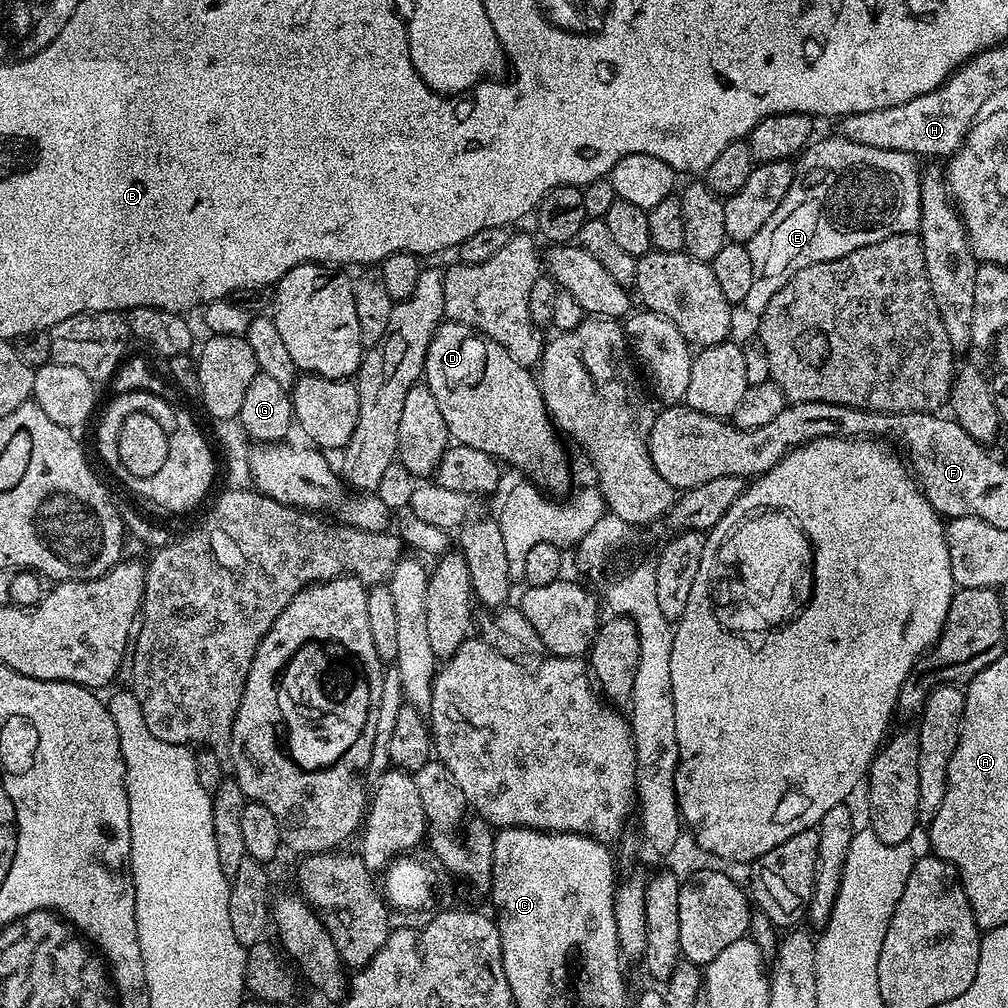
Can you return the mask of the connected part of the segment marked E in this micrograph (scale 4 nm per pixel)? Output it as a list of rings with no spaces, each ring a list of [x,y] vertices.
[[[833,134],[829,140],[818,140],[809,143],[799,157],[798,163],[795,165],[796,177],[792,179],[792,185],[786,198],[782,198],[782,206],[778,206],[778,210],[774,210],[770,222],[766,222],[766,226],[762,226],[762,230],[758,230],[758,234],[754,234],[754,238],[747,243],[750,262],[754,266],[754,282],[750,286],[750,294],[746,294],[744,299],[743,311],[753,312],[753,314],[764,312],[770,298],[774,298],[774,294],[778,294],[778,290],[782,290],[782,286],[786,286],[786,282],[790,282],[790,278],[794,278],[794,274],[798,274],[798,270],[806,270],[806,266],[827,260],[837,260],[862,246],[882,242],[882,238],[890,238],[894,234],[902,234],[903,232],[916,232],[920,227],[920,174],[922,168],[921,165],[916,165],[919,164],[917,157],[911,156],[909,152],[878,150],[874,146],[862,146],[858,142],[844,139],[839,134]]]

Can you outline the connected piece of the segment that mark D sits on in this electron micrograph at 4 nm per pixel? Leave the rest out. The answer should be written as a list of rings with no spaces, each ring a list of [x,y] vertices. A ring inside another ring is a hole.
[[[445,322],[440,325],[440,329],[436,332],[436,336],[430,342],[430,350],[426,354],[426,362],[424,363],[423,383],[428,385],[430,394],[434,394],[434,399],[438,401],[438,410],[442,410],[442,418],[448,427],[448,435],[455,443],[465,444],[466,446],[474,446],[474,450],[482,450],[486,454],[495,456],[497,461],[503,462],[505,465],[513,464],[516,468],[521,468],[525,472],[527,479],[535,484],[537,488],[548,494],[556,494],[552,492],[564,492],[572,484],[572,472],[568,469],[568,456],[564,453],[564,444],[561,433],[552,422],[552,416],[548,412],[548,407],[544,401],[544,395],[540,389],[539,379],[534,375],[532,368],[523,368],[518,362],[514,362],[514,358],[510,358],[510,354],[498,342],[494,342],[489,336],[484,336],[474,328],[467,328],[465,324],[454,324]]]

